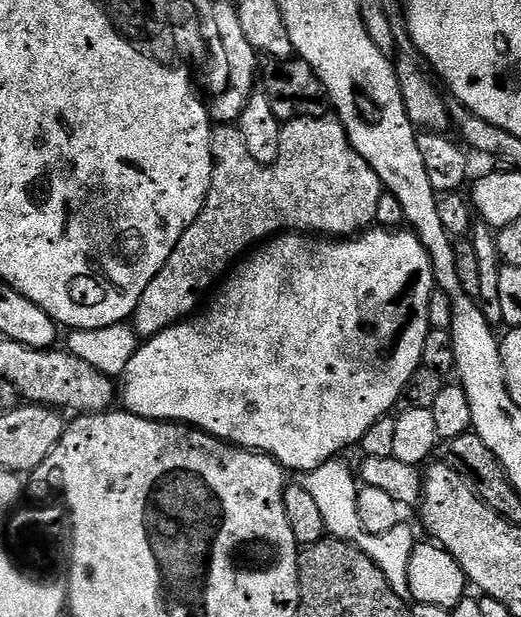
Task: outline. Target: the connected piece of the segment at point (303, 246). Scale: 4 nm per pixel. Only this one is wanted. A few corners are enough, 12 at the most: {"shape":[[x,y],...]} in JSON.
{"shape":[[413,231],[275,236],[120,377],[315,472],[423,367]]}

